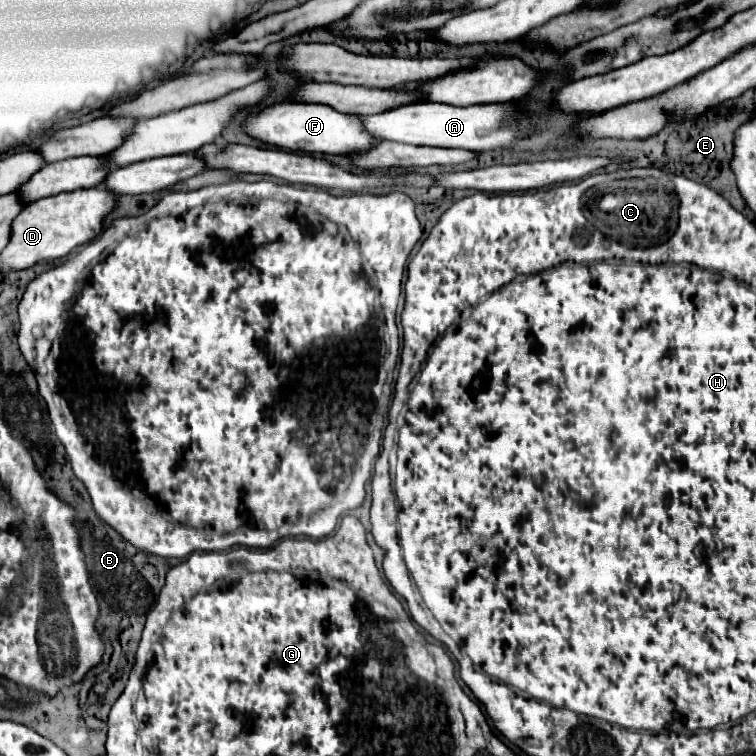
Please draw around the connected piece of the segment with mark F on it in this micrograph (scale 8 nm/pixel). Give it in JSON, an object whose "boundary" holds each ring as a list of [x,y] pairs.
{"boundary":[[[276,104],[266,108],[262,114],[246,120],[246,132],[264,144],[276,144],[278,148],[292,152],[314,152],[314,154],[354,154],[368,152],[378,146],[382,138],[366,134],[364,124],[354,114],[342,114],[326,104]]]}

